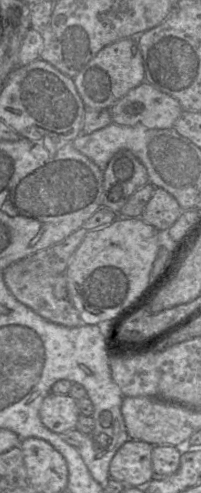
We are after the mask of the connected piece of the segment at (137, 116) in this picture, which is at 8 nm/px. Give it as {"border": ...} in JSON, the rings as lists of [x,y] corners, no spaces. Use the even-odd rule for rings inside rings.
{"border":[[[142,82],[108,108],[112,121],[119,125],[134,126],[141,124],[150,129],[172,128],[183,111],[178,100],[158,90],[147,82]]]}

